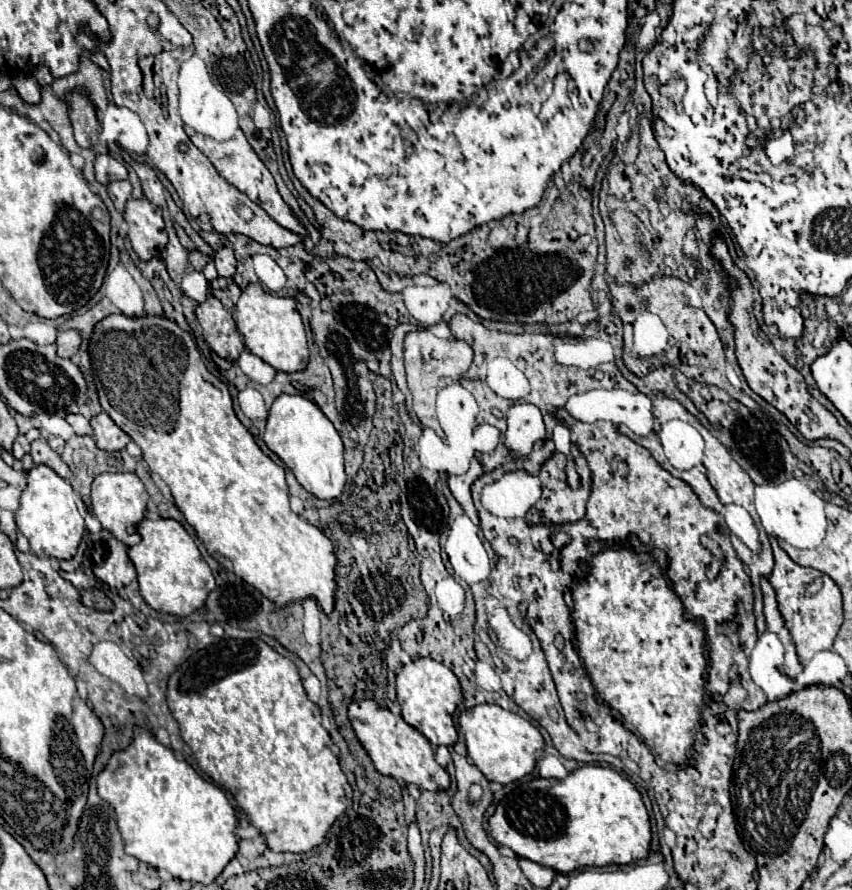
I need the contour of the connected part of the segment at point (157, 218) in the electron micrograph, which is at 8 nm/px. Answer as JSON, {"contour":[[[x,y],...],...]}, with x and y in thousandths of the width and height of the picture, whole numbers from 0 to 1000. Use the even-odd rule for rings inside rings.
{"contour":[[[151,224],[147,235],[147,248],[151,251],[151,269],[156,282],[165,293],[191,289],[196,275],[196,260],[189,244],[189,235],[177,226]]]}

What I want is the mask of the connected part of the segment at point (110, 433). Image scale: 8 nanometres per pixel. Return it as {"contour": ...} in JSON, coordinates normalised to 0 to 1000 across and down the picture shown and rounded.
{"contour":[[[116,464],[107,469],[107,480],[109,480],[109,491],[116,504],[142,507],[154,496],[154,491],[147,484],[142,484],[126,464]]]}

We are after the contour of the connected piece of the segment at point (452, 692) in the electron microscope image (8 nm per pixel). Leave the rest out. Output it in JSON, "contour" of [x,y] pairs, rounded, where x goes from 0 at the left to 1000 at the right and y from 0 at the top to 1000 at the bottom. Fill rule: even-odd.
{"contour":[[[489,738],[464,754],[464,772],[473,808],[496,824],[506,837],[536,835],[536,819],[529,803],[534,803],[536,792],[543,788],[543,779],[534,756],[527,749],[506,738]]]}

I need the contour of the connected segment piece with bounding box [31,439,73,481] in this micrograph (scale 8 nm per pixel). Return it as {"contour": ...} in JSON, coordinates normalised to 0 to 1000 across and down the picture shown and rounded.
{"contour":[[[43,493],[43,496],[36,498],[36,513],[39,513],[39,518],[41,518],[43,522],[46,522],[46,520],[60,522],[60,527],[65,527],[74,538],[83,540],[83,536],[86,536],[83,527],[81,527],[79,520],[72,516],[72,511],[65,509],[65,507],[55,500],[53,493]]]}

